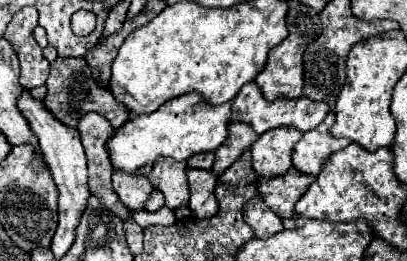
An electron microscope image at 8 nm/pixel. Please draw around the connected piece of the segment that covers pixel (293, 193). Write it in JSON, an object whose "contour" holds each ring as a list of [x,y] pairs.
{"contour":[[[288,169],[284,177],[270,177],[258,181],[258,191],[264,203],[282,219],[296,217],[294,205],[306,193],[306,187],[314,181],[314,175],[300,173],[298,169]]]}

